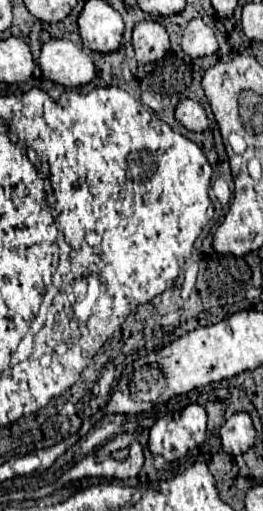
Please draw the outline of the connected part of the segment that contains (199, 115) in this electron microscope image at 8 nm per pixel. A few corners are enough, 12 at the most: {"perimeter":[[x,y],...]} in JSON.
{"perimeter":[[189,98],[177,102],[175,118],[191,132],[209,126],[205,108]]}

